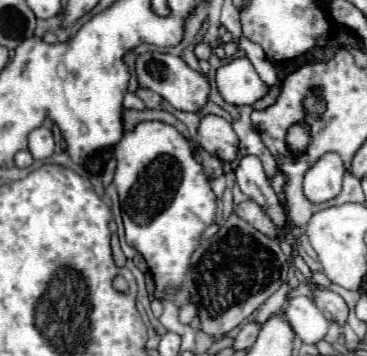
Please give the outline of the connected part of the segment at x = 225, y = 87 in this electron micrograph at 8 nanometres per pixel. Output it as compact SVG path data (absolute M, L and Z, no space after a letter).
M236 57L216 69L216 87L226 103L254 105L268 93L268 85L260 79L248 57Z

